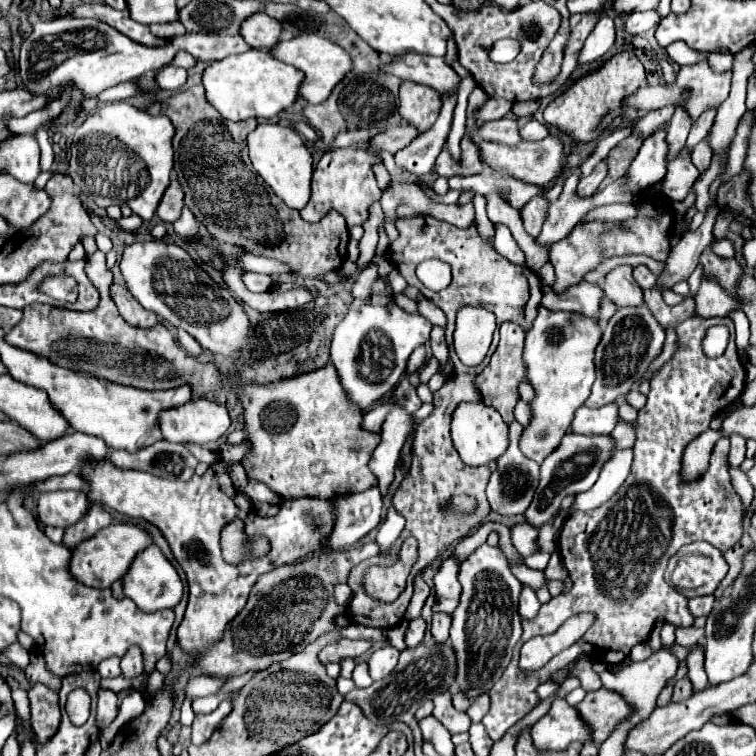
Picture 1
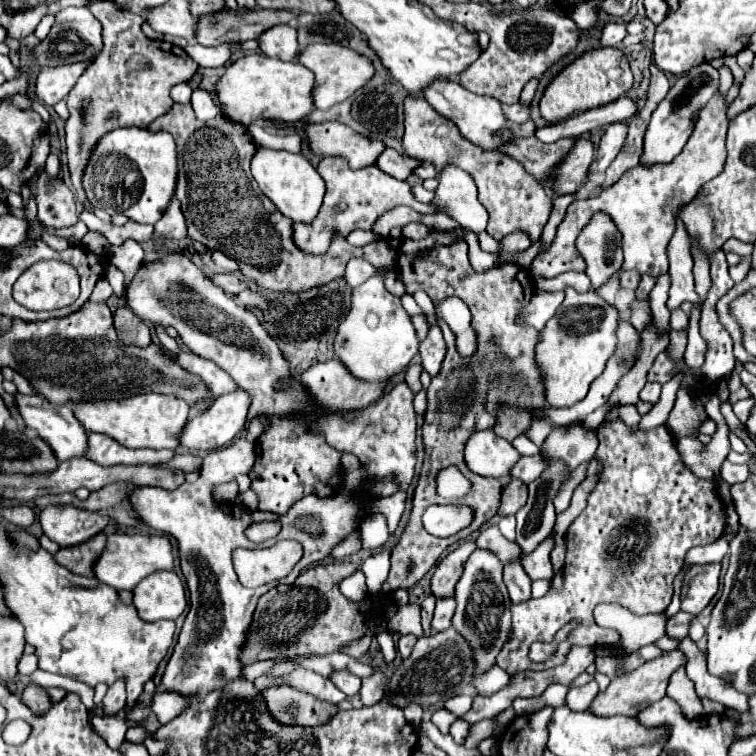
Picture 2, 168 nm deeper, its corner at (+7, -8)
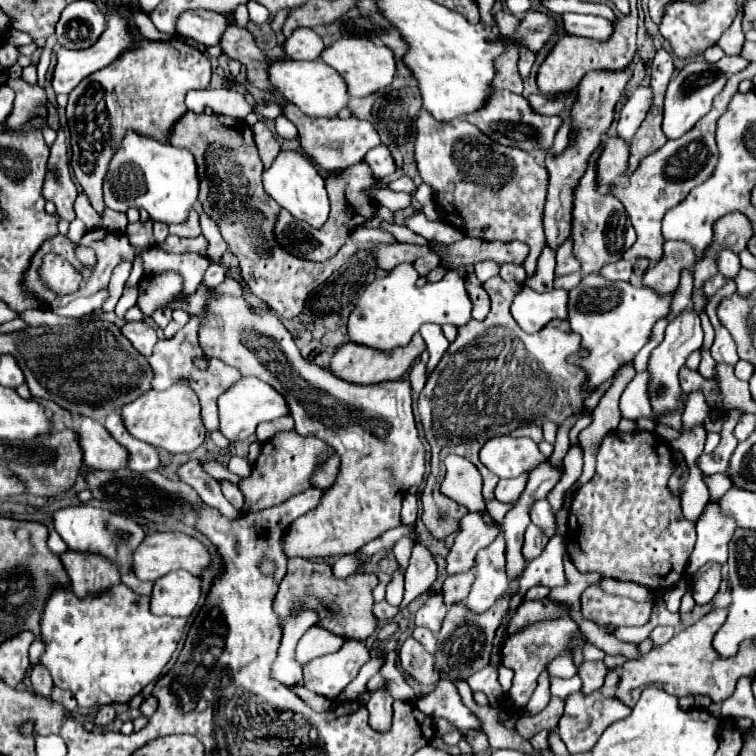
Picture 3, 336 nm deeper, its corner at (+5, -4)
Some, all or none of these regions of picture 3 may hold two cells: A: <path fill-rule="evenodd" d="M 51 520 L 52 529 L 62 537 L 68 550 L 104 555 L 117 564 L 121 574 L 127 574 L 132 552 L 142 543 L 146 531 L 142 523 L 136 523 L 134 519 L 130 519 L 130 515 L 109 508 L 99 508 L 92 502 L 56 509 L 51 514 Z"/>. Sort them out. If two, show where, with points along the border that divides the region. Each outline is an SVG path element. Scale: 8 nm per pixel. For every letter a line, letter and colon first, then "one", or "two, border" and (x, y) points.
A: one

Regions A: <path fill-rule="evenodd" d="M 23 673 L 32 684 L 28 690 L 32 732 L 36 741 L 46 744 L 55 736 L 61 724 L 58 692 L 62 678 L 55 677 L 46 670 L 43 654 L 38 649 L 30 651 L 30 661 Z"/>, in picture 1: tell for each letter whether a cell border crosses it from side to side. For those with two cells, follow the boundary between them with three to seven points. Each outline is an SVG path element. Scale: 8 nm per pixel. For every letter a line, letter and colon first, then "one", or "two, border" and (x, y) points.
A: two, border (32, 684), (42, 682), (57, 692)

